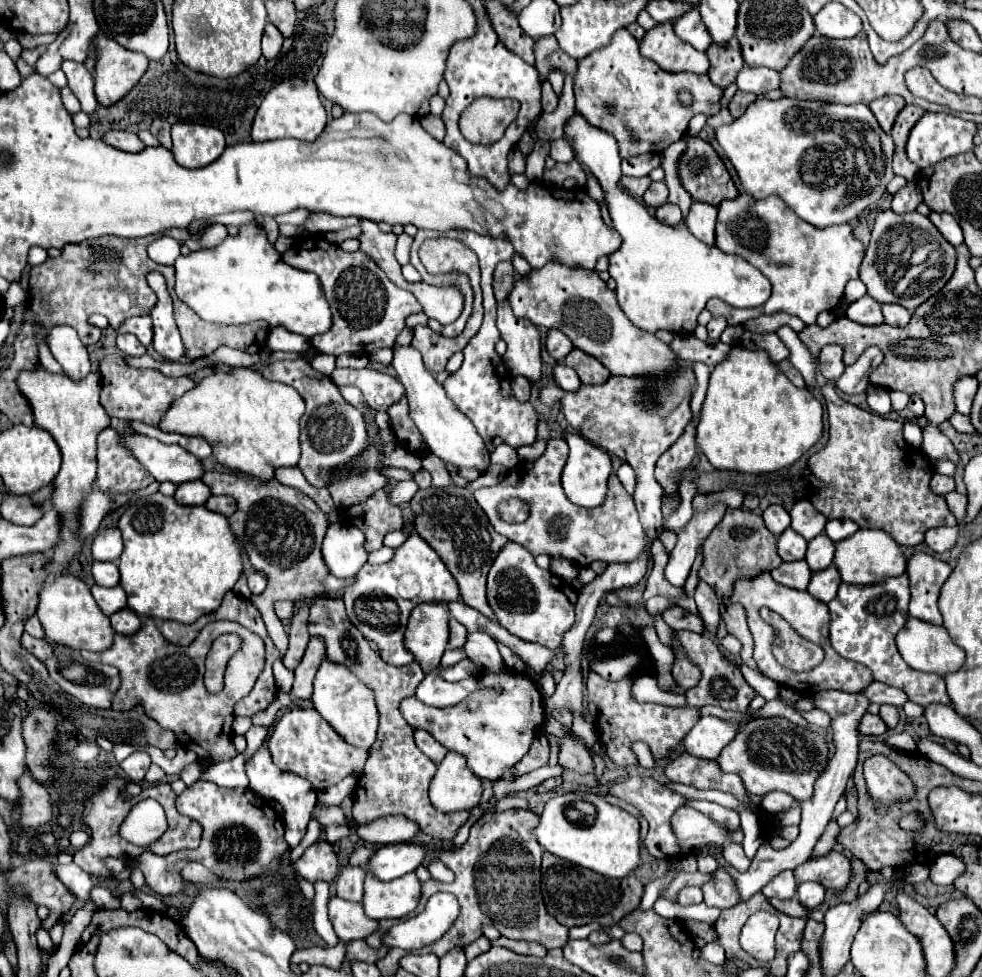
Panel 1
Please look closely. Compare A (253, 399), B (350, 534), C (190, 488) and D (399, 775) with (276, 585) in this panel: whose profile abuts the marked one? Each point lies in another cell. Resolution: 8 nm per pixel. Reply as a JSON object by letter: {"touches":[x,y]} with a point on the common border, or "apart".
{"A":{"touches":[259,479]},"B":{"touches":[321,546]},"C":{"touches":[207,486]},"D":{"touches":[316,597]}}

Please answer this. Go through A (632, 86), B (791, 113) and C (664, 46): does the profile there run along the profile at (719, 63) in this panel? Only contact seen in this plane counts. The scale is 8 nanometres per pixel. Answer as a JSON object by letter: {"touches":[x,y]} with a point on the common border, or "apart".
{"A":{"touches":[714,83]},"B":"apart","C":{"touches":[709,61]}}

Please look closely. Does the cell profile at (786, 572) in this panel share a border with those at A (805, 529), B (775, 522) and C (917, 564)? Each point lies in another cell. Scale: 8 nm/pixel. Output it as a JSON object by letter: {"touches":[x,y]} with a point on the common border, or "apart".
{"A":"apart","B":"apart","C":"apart"}

